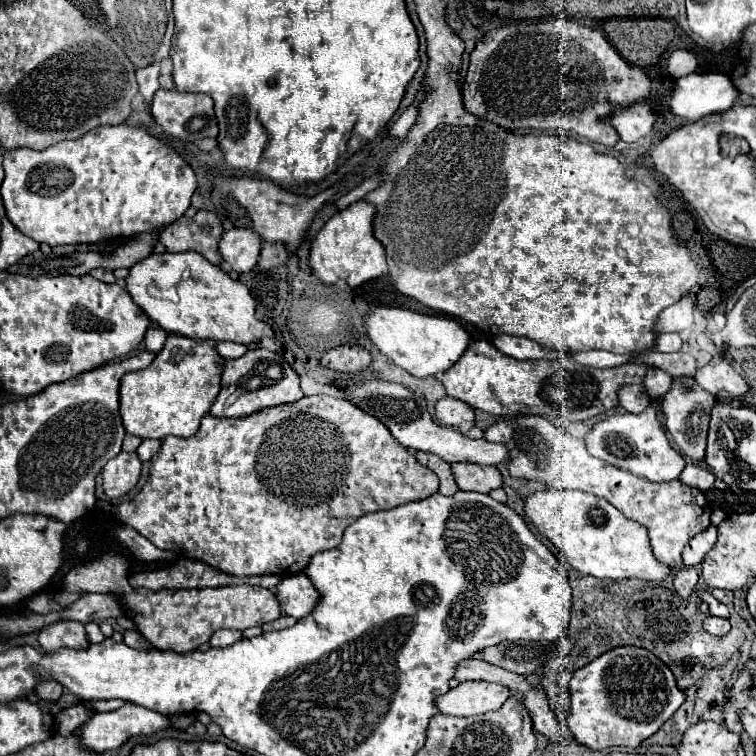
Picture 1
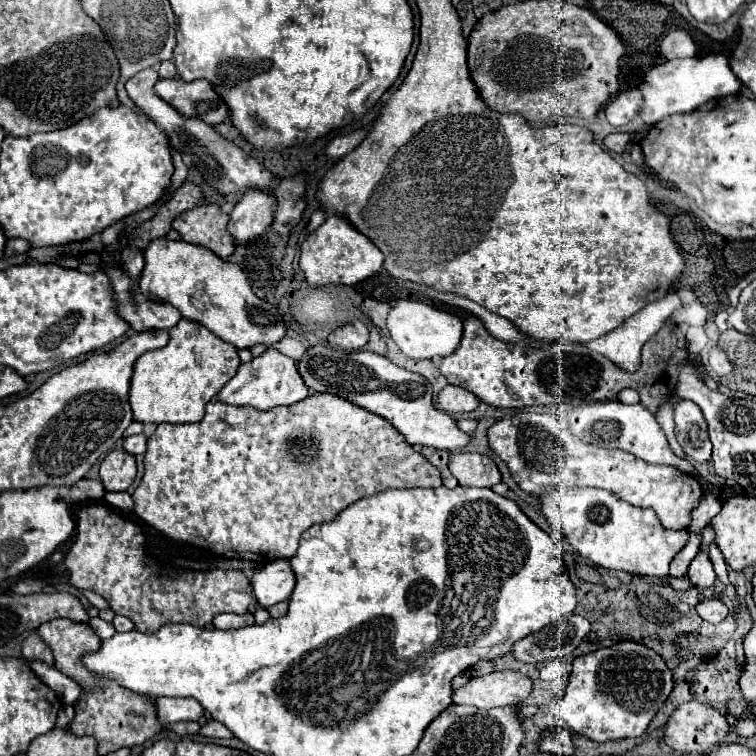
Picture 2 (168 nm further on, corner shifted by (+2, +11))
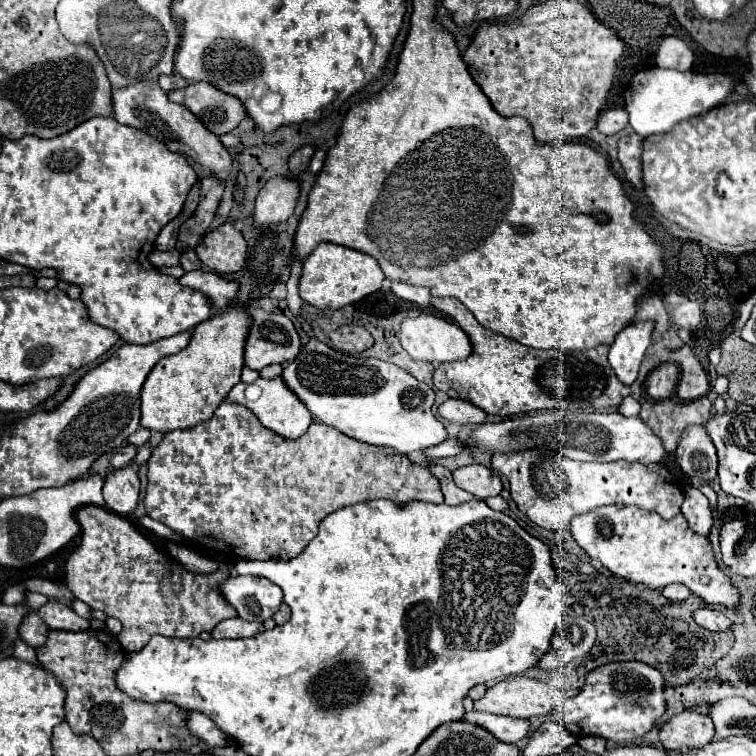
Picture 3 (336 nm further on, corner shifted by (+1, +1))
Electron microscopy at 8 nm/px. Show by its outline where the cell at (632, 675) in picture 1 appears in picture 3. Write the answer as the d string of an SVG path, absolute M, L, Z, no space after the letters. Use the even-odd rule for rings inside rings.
M613 662L587 674L583 690L557 710L557 720L575 736L601 736L617 744L629 744L643 738L663 712L663 676L641 662Z

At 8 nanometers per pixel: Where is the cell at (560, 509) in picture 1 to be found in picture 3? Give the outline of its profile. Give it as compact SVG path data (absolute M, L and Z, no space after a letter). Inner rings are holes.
M611 504L573 518L571 534L593 560L599 560L613 576L627 582L645 584L653 590L679 582L707 604L725 608L737 608L741 604L741 592L715 562L711 540L695 534L683 514L663 520L657 512L647 512L639 506Z

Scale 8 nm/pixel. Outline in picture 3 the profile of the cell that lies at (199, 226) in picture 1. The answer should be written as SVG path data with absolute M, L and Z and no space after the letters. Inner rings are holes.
M225 222L211 234L207 234L195 248L201 262L217 274L239 272L245 264L247 242L231 222Z

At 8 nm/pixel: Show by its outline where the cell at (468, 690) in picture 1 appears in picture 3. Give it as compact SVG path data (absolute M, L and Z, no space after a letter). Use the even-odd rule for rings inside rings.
M515 676L489 688L485 696L475 702L475 710L513 718L531 718L545 716L553 710L553 706L549 686L545 682Z

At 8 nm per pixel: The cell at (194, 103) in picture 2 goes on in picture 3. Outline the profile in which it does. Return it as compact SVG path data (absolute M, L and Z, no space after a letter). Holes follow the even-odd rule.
M195 82L187 88L171 90L169 100L189 108L201 124L217 136L235 130L247 116L239 98L209 86L209 82Z

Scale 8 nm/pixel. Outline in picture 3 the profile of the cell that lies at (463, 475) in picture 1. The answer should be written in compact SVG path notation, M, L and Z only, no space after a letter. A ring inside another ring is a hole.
M483 464L463 466L453 472L453 478L459 488L463 488L465 492L469 492L481 500L485 500L489 496L497 496L503 490L501 478L493 470L485 468Z

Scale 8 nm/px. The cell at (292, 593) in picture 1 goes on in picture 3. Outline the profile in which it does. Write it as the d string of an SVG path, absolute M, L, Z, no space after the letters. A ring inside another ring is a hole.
M231 576L221 582L221 594L243 620L271 618L283 600L283 590L261 576Z

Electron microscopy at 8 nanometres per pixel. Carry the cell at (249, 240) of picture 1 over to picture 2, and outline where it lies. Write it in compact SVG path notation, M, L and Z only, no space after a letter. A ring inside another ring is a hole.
M250 190L240 198L228 222L228 232L234 242L242 244L260 236L260 232L266 232L274 218L274 200L272 194L260 190Z

